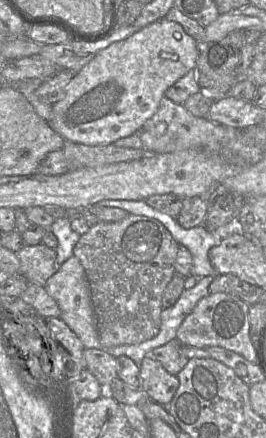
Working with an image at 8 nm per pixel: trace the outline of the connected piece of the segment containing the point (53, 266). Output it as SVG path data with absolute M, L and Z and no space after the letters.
M43 243L24 246L16 252L20 262L19 273L21 273L28 283L44 286L47 280L59 269L56 262L56 250Z

